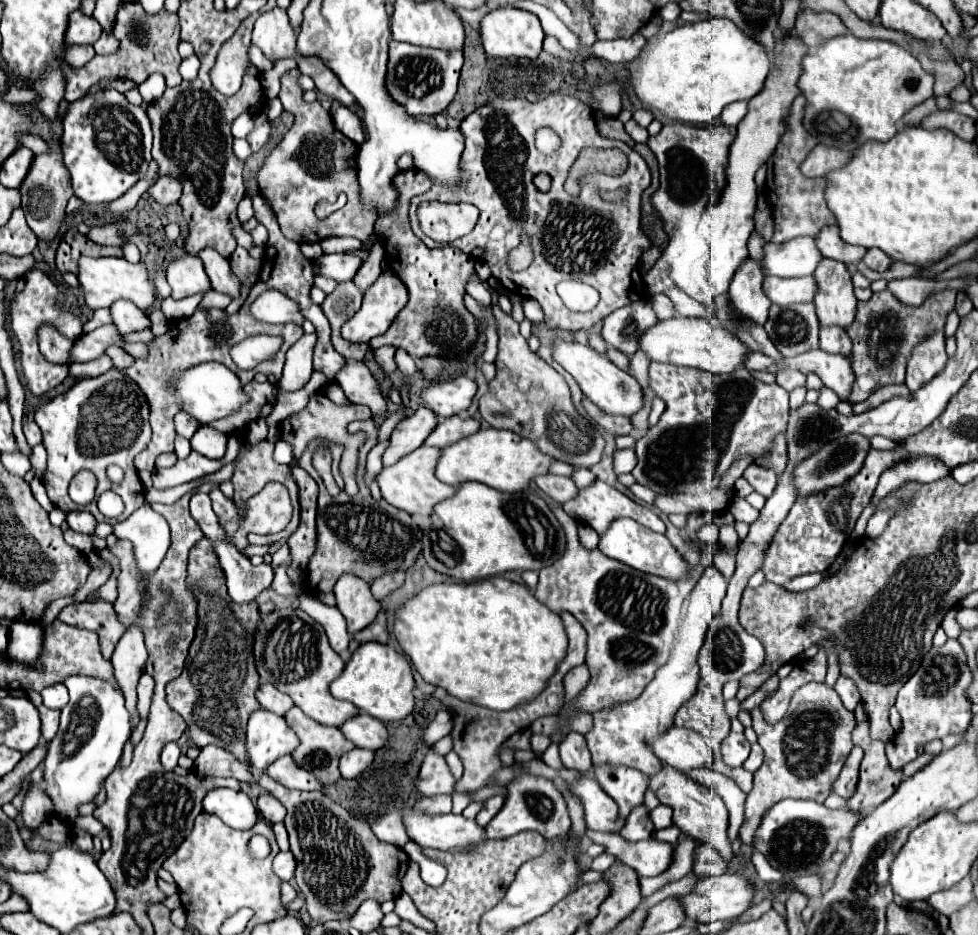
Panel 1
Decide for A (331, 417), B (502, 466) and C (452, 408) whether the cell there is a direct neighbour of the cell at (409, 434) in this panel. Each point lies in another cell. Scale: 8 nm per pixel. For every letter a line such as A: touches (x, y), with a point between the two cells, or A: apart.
A: apart
B: apart
C: touches (429, 409)

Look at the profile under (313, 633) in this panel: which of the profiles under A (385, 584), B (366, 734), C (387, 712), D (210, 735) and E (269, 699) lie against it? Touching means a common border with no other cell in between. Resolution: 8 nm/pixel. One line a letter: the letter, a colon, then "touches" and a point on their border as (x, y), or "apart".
A: apart
B: touches (349, 717)
C: touches (339, 698)
D: touches (252, 649)
E: touches (280, 690)

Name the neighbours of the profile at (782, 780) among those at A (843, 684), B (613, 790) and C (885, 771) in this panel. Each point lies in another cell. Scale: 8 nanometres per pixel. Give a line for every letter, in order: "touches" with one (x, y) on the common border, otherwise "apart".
A: touches (841, 700)
B: apart
C: touches (851, 734)

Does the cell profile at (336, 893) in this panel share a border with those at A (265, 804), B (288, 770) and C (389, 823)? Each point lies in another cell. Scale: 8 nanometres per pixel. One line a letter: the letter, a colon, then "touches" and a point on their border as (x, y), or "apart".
A: touches (280, 802)
B: touches (288, 787)
C: touches (379, 838)

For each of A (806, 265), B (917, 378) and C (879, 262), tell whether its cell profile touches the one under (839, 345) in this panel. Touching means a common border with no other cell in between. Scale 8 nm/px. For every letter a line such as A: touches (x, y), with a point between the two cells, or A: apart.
A: apart
B: apart
C: apart

